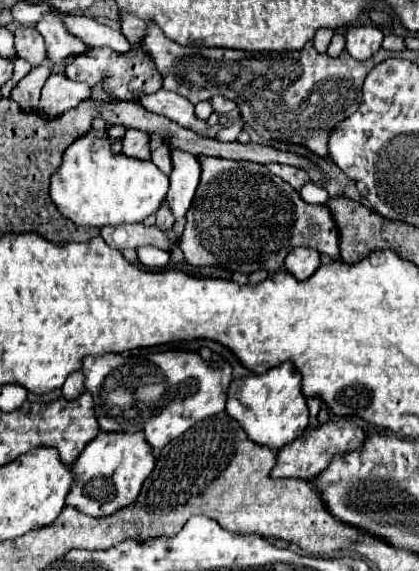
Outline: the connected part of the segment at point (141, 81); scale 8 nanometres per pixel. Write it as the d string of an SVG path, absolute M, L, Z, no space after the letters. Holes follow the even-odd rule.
M143 44L137 48L131 48L127 54L115 54L109 48L91 48L87 54L77 56L67 66L67 78L77 82L103 82L103 92L115 96L117 100L137 100L143 94L153 94L161 88L161 74L155 68L155 62L143 52ZM85 70L91 70L93 78L85 78Z

